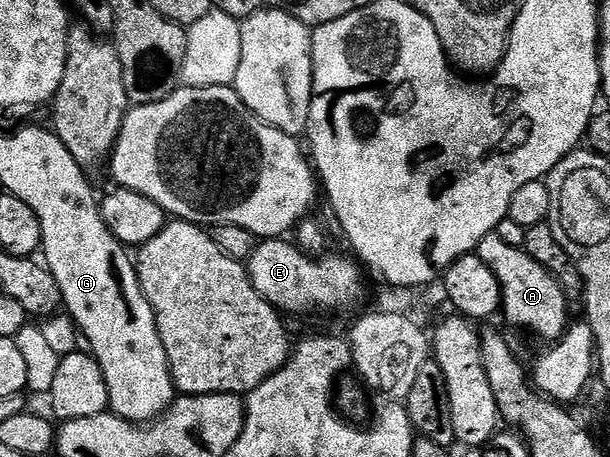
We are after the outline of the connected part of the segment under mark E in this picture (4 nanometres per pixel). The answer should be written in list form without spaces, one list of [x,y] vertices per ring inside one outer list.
[[[261,240],[246,262],[248,274],[258,295],[262,295],[262,299],[269,301],[281,314],[312,313],[315,309],[352,309],[363,299],[365,274],[351,256],[315,257],[289,241]]]

